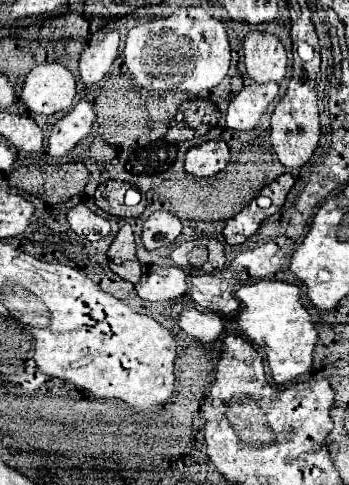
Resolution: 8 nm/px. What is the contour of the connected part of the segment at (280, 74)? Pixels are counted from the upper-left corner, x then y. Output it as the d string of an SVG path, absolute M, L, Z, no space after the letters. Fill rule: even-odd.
M249 32L243 40L247 74L253 82L281 82L287 72L287 54L281 40L273 34Z

